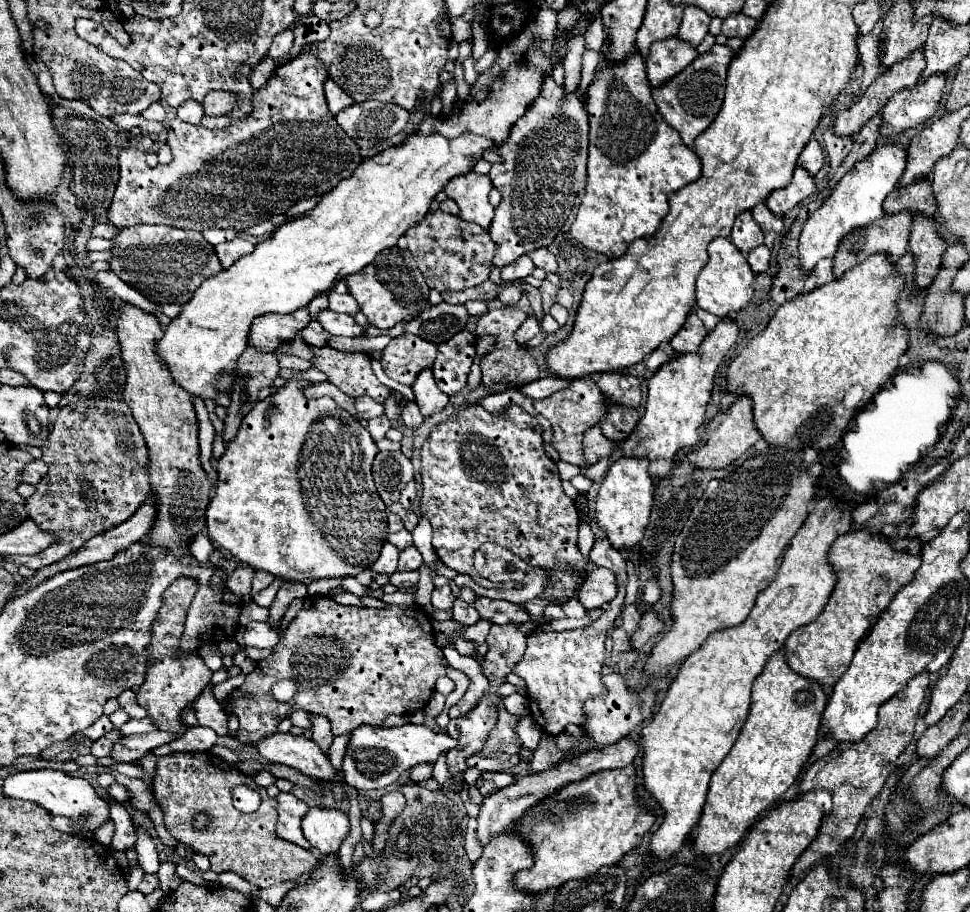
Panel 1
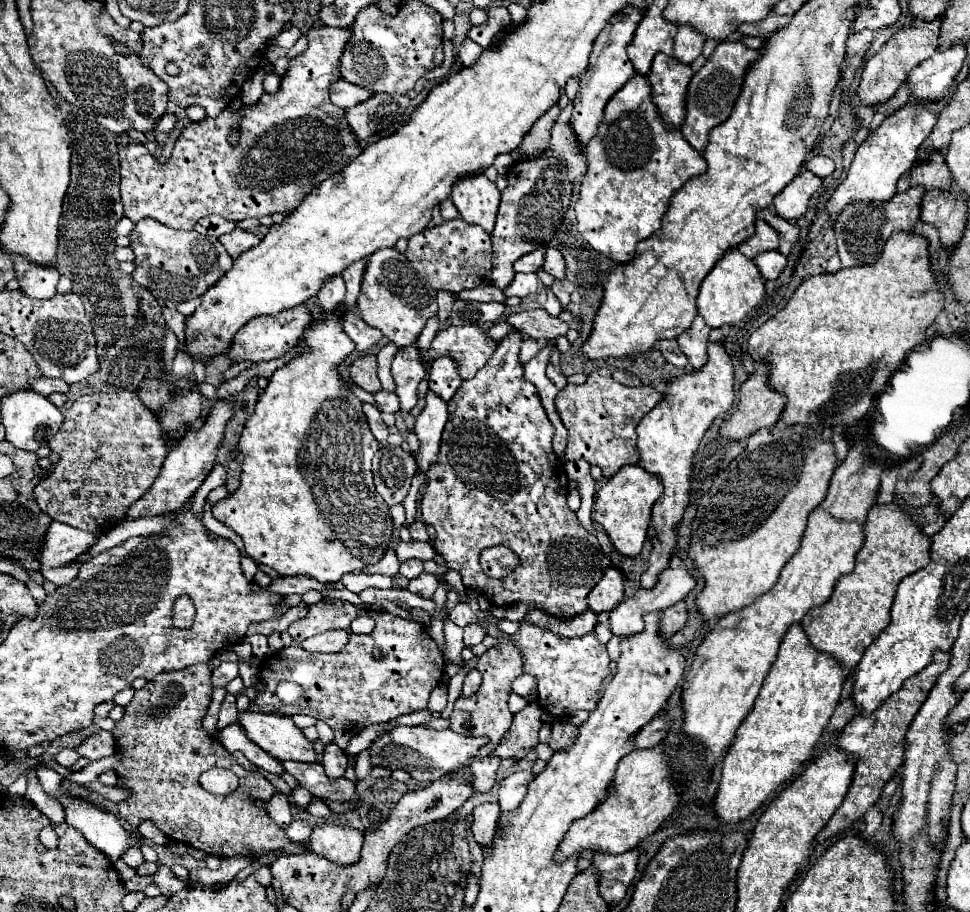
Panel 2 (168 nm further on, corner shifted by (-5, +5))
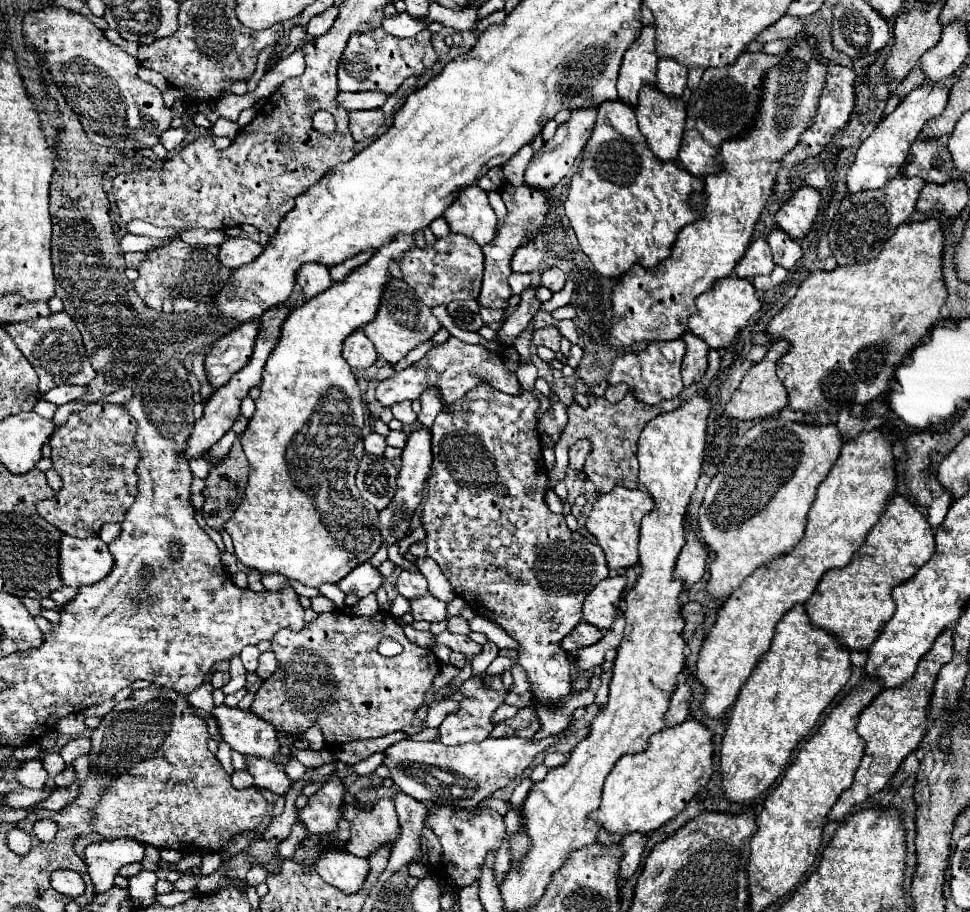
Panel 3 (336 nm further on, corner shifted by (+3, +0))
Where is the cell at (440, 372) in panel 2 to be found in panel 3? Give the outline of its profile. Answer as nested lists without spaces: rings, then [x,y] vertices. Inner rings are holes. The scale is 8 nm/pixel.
[[[428,389],[420,395],[420,403],[422,403],[422,411],[418,413],[418,421],[426,427],[430,427],[436,419],[436,415],[442,411],[442,401],[440,401],[440,393],[436,393],[436,389]]]

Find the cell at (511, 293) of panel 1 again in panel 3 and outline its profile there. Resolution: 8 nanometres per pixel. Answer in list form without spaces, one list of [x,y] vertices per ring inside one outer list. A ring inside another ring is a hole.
[[[512,273],[510,279],[508,279],[508,283],[510,283],[510,287],[512,287],[512,293],[514,293],[514,295],[522,295],[522,293],[532,285],[530,279],[532,279],[530,273]]]

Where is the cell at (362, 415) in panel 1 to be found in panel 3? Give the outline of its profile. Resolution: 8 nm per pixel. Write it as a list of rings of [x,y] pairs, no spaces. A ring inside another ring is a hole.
[[[448,337],[444,343],[430,349],[420,361],[416,361],[408,369],[400,371],[398,375],[394,375],[390,379],[380,381],[378,387],[376,387],[376,399],[380,401],[382,407],[390,407],[396,401],[406,401],[406,399],[414,401],[414,399],[418,399],[420,393],[426,387],[434,385],[434,387],[440,389],[444,405],[448,405],[448,403],[454,403],[456,399],[464,397],[464,393],[470,391],[472,387],[476,387],[480,383],[480,379],[488,381],[498,391],[512,393],[512,395],[520,393],[520,383],[518,383],[516,375],[508,373],[504,369],[502,359],[498,355],[486,351],[482,345],[470,345],[470,343],[464,343],[464,341],[456,339],[456,337]]]

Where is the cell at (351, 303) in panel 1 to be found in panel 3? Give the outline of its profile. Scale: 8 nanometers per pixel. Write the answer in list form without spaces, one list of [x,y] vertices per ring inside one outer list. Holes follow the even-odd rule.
[[[320,263],[304,265],[304,267],[298,271],[296,279],[298,279],[298,283],[302,285],[306,299],[312,299],[312,297],[316,297],[316,295],[320,295],[322,291],[326,291],[326,289],[332,287],[332,277],[330,277],[328,267],[320,265]]]

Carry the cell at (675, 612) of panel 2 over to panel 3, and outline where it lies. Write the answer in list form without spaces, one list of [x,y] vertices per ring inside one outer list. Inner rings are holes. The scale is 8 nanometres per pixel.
[[[684,603],[680,615],[684,617],[684,631],[694,631],[704,621],[704,607],[700,603]]]

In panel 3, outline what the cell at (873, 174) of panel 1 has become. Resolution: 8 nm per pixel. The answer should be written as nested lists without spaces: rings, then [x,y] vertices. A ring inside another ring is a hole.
[[[924,83],[922,87],[916,87],[908,97],[900,101],[900,105],[886,115],[878,127],[872,131],[872,135],[860,145],[854,163],[848,169],[846,175],[846,189],[848,195],[868,191],[868,189],[882,189],[886,181],[898,175],[900,165],[906,163],[906,157],[910,153],[912,143],[920,137],[920,131],[924,123],[936,115],[940,115],[948,101],[948,89],[936,87],[936,83]]]

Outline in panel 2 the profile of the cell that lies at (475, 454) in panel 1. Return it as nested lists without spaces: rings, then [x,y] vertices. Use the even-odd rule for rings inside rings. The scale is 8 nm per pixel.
[[[520,334],[502,338],[486,366],[472,380],[462,382],[448,402],[448,422],[442,432],[440,456],[428,472],[428,486],[422,496],[420,512],[424,522],[436,528],[434,550],[444,558],[448,568],[462,576],[466,588],[480,590],[486,600],[498,608],[528,604],[560,620],[570,620],[588,610],[586,596],[612,566],[612,560],[602,552],[598,538],[580,526],[576,514],[566,504],[568,478],[564,474],[564,464],[556,460],[552,452],[554,428],[536,388],[524,378],[522,364],[518,362],[520,344]],[[490,546],[508,546],[516,552],[520,568],[514,570],[514,580],[482,578],[480,552]],[[548,548],[552,550],[552,576],[546,560]]]

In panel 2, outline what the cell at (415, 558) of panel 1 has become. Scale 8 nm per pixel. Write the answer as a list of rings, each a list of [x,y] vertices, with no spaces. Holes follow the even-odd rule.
[[[406,560],[402,566],[400,566],[400,574],[402,576],[406,576],[408,580],[412,580],[412,578],[418,578],[420,574],[424,572],[424,562],[422,560]]]

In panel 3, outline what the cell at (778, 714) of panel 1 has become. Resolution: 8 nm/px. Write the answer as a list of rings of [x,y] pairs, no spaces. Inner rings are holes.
[[[804,605],[792,607],[776,625],[770,651],[756,665],[730,711],[720,749],[724,797],[744,805],[764,793],[848,679],[850,653],[832,635],[810,625]]]

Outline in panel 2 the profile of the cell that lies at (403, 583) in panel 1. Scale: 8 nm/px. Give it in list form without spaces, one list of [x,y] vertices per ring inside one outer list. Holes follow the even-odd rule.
[[[426,572],[420,574],[416,580],[410,580],[410,584],[408,584],[408,590],[422,598],[432,598],[436,588],[438,588],[438,578],[432,574],[426,574]]]

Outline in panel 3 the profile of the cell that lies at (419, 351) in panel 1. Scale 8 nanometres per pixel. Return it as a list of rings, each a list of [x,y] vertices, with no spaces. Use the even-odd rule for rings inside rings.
[[[402,401],[402,403],[392,405],[392,413],[394,413],[394,419],[398,419],[402,423],[414,423],[416,421],[416,413],[412,411],[410,401]]]

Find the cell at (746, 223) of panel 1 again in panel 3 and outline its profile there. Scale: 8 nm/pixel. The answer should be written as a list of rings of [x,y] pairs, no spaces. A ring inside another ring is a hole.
[[[758,237],[750,243],[744,257],[736,263],[734,273],[738,277],[752,279],[756,275],[768,275],[768,273],[772,273],[772,269],[774,269],[774,261],[772,261],[772,253],[768,249],[768,241],[764,237]]]

